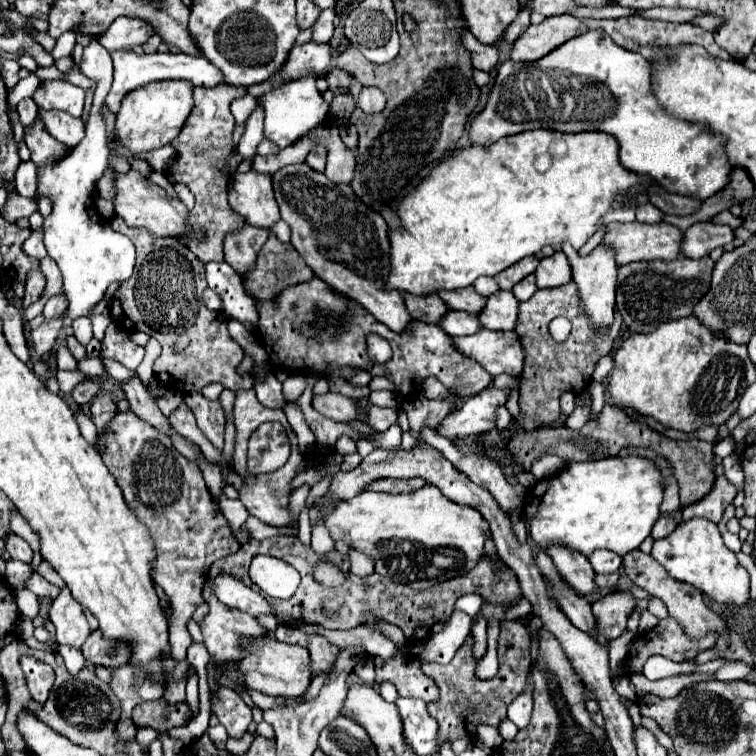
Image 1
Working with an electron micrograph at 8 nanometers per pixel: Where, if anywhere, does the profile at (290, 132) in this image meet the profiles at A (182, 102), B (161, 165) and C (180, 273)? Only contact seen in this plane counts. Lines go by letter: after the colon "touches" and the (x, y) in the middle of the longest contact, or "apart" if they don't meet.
A: apart
B: apart
C: apart

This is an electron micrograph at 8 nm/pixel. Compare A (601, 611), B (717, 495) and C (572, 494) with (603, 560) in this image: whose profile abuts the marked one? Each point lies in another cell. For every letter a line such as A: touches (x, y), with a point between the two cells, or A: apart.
A: apart
B: apart
C: touches (605, 549)

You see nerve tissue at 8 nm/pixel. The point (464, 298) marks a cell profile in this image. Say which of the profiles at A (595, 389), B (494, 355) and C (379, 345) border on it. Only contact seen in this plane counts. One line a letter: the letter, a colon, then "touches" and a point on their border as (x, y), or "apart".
A: apart
B: apart
C: apart

